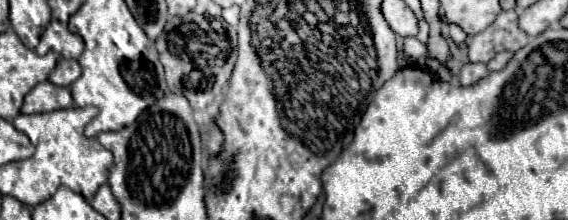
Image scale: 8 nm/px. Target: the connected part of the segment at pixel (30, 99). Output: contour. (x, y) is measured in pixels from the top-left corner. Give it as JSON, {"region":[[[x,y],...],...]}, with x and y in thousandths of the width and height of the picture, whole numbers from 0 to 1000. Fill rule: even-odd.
{"region":[[[76,368],[55,405],[44,441],[37,514],[83,514],[97,495],[129,486],[129,441],[121,395],[100,395],[90,368]]]}

